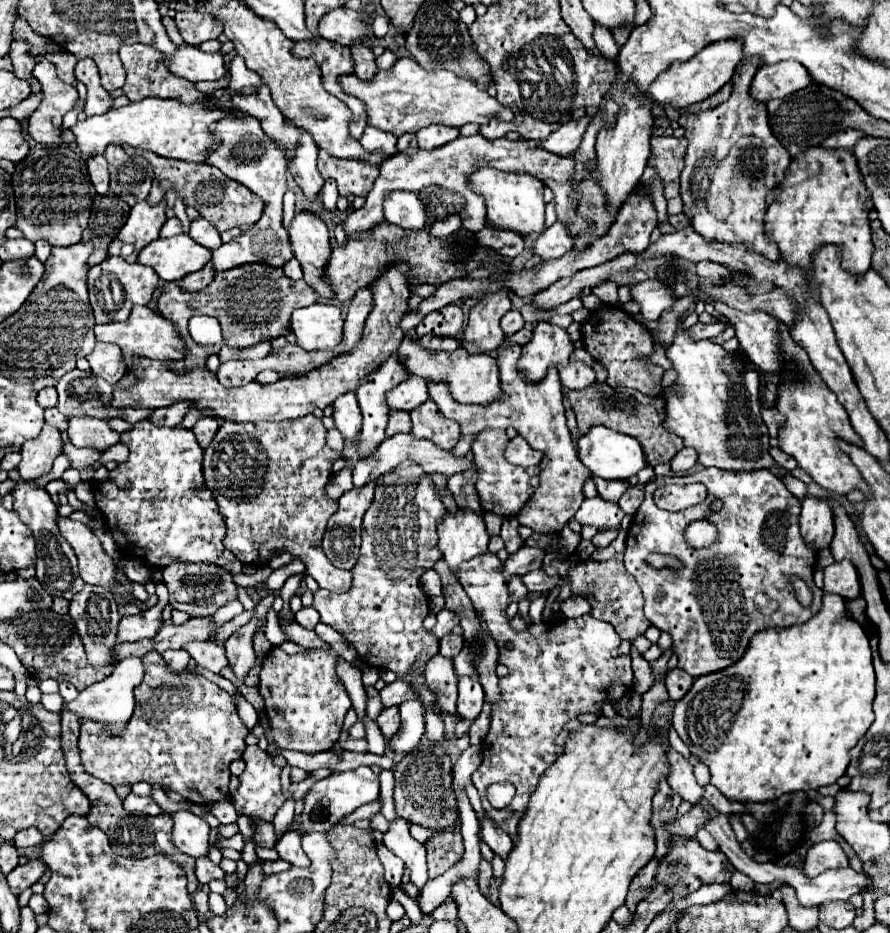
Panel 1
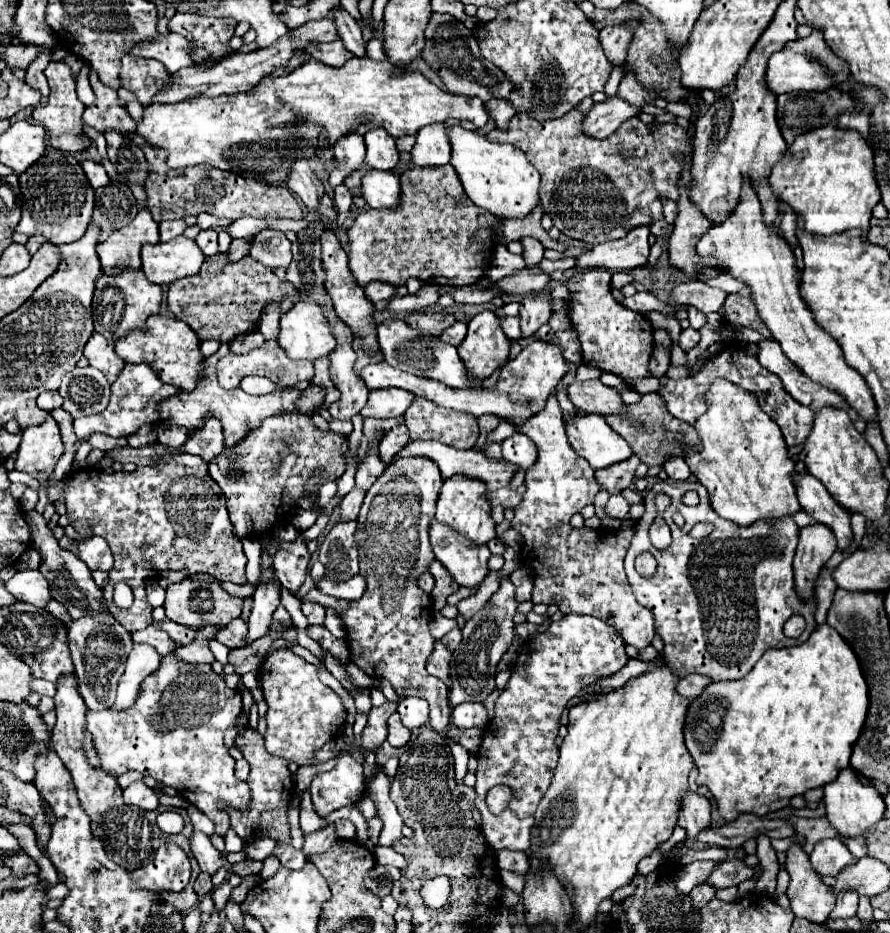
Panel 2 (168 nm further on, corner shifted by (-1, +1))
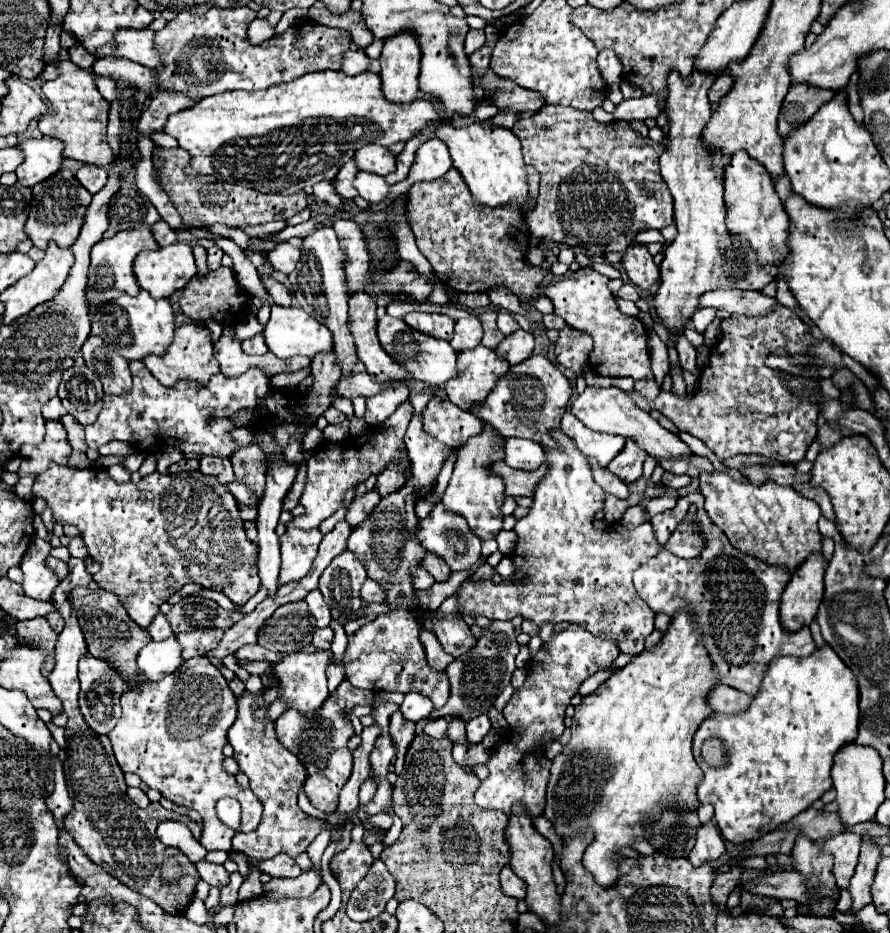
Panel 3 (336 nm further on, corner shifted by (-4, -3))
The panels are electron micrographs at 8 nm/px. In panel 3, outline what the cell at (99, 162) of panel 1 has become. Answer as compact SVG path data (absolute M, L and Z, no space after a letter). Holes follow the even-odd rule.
M84 164L84 166L76 172L76 180L80 180L80 184L82 184L90 194L96 194L96 192L100 192L100 190L106 186L108 172L106 172L106 168Z

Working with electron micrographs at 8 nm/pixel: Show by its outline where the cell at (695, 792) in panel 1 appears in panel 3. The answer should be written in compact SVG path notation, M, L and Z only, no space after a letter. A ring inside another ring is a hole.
M706 822L706 824L696 828L696 844L688 854L688 860L692 864L718 860L724 852L726 852L724 840L712 822Z

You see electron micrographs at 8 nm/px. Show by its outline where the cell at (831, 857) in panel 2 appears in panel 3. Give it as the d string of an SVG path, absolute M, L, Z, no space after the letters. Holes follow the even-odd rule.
M842 832L838 836L828 838L822 844L824 852L830 852L834 858L832 874L836 878L838 888L848 888L850 876L854 874L854 868L858 864L858 854L860 854L860 836L854 832Z

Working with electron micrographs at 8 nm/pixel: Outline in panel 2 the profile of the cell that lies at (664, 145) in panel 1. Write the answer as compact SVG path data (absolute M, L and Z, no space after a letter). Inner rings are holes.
M573 108L559 120L547 120L547 124L531 120L527 112L519 112L519 116L521 118L517 116L511 118L507 130L495 128L493 132L487 134L487 138L495 142L511 142L527 154L529 162L541 174L539 200L543 204L543 210L547 216L551 216L553 226L559 232L563 232L567 238L583 240L587 244L599 244L621 238L631 228L649 226L657 220L663 220L663 202L679 198L677 182L679 182L681 162L675 158L675 154L689 148L687 132L681 126L677 124L645 126L639 118L631 118L623 122L619 130L607 140L591 140L591 136L583 136L583 132L579 132L579 124L583 122L585 116L579 108ZM619 144L627 144L627 148L635 152L635 160L623 160L623 156L615 156L615 152L619 152Z

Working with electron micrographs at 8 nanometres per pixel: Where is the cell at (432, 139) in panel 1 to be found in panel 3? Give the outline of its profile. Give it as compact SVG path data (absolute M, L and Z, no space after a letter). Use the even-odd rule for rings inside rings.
M432 138L432 140L426 140L418 152L416 152L416 160L410 168L410 174L408 178L404 178L402 182L394 184L394 192L390 192L390 196L398 198L400 194L406 194L408 188L414 184L414 182L422 182L422 180L436 180L440 176L444 176L448 170L452 168L452 158L448 154L448 148L442 140L438 138Z

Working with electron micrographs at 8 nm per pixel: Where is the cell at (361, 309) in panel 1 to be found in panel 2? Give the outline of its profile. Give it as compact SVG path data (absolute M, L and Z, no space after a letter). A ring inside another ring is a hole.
M371 282L365 286L365 294L371 302L379 302L379 300L391 300L397 292L397 286L393 284L379 284L379 282Z

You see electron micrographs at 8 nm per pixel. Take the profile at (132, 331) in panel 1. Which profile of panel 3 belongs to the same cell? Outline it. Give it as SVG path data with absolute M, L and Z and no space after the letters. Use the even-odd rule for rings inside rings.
M184 324L174 330L174 342L160 356L146 356L146 368L166 386L174 386L178 380L194 380L200 386L206 386L210 376L218 374L218 362L214 360L214 348L210 340L210 332L198 324Z

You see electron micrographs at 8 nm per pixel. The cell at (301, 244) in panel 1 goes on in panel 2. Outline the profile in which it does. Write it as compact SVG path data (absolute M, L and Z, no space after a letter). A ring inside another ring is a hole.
M325 232L321 236L321 248L323 248L323 268L325 268L325 288L333 300L337 316L353 330L353 336L363 336L363 348L367 352L379 352L377 344L377 332L375 332L375 320L373 320L373 304L363 296L363 288L355 284L355 278L351 276L351 270L347 268L347 254L341 248L337 236L333 232Z

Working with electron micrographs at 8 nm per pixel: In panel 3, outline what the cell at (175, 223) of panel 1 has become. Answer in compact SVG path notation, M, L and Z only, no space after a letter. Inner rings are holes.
M164 220L156 222L152 228L154 228L154 238L158 240L160 246L170 246L170 244L178 242L178 232L174 228L170 228Z

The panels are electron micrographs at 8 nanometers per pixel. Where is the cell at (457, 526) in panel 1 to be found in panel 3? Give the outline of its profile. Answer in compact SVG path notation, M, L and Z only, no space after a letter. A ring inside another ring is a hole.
M482 430L482 436L474 436L466 448L458 448L458 460L454 466L454 474L450 478L450 484L442 496L442 504L446 510L460 514L466 518L470 530L480 540L492 540L502 530L502 498L504 498L504 482L502 478L486 472L486 468L494 460L502 460L502 444L504 440L492 430Z

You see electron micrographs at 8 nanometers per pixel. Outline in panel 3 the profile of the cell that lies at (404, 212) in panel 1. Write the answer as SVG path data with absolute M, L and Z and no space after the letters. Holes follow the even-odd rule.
M358 172L354 186L356 186L358 194L364 200L368 200L370 204L378 204L378 202L386 200L390 194L390 188L392 188L384 176L378 176L372 172Z

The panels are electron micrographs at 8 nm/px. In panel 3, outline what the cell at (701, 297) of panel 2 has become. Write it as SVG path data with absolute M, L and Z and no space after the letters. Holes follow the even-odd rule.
M718 288L704 292L700 296L702 308L716 308L730 314L746 314L746 316L758 316L770 312L774 308L776 300L768 298L760 292L750 290L736 290L736 288Z

